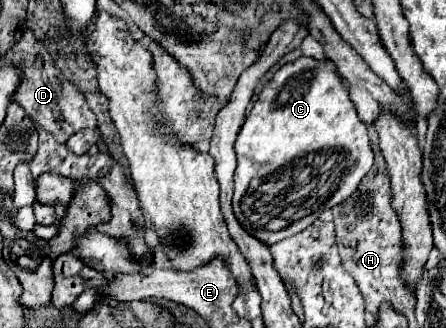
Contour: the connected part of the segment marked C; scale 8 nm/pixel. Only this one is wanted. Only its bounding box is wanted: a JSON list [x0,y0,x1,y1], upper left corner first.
[232,57,374,245]

